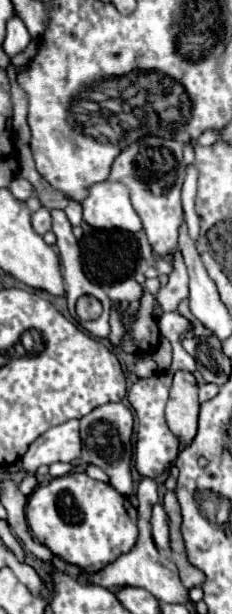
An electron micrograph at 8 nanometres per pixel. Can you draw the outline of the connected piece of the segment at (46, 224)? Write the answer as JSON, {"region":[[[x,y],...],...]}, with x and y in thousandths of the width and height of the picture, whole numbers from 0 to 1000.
{"region":[[[168,339],[142,352],[134,352],[134,365],[142,365],[142,375],[159,381],[194,381],[220,375],[220,345],[203,339]]]}

